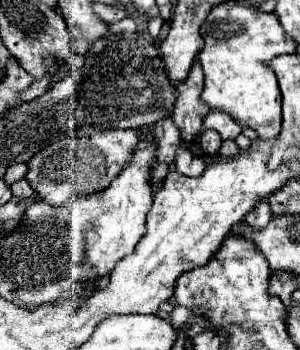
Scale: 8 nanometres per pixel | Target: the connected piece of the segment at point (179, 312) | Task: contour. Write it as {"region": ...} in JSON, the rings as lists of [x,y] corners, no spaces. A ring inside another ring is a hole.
{"region":[[[176,305],[174,311],[170,313],[170,319],[172,319],[172,327],[174,327],[174,331],[180,331],[182,323],[184,323],[190,315],[192,315],[190,309],[186,309],[186,307],[182,307],[182,305]]]}

